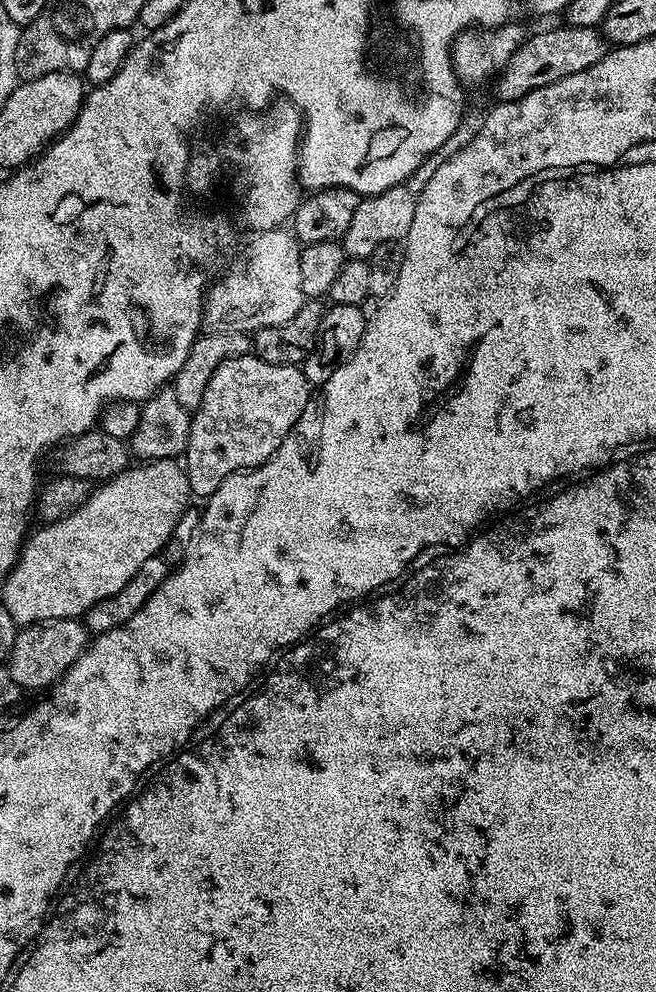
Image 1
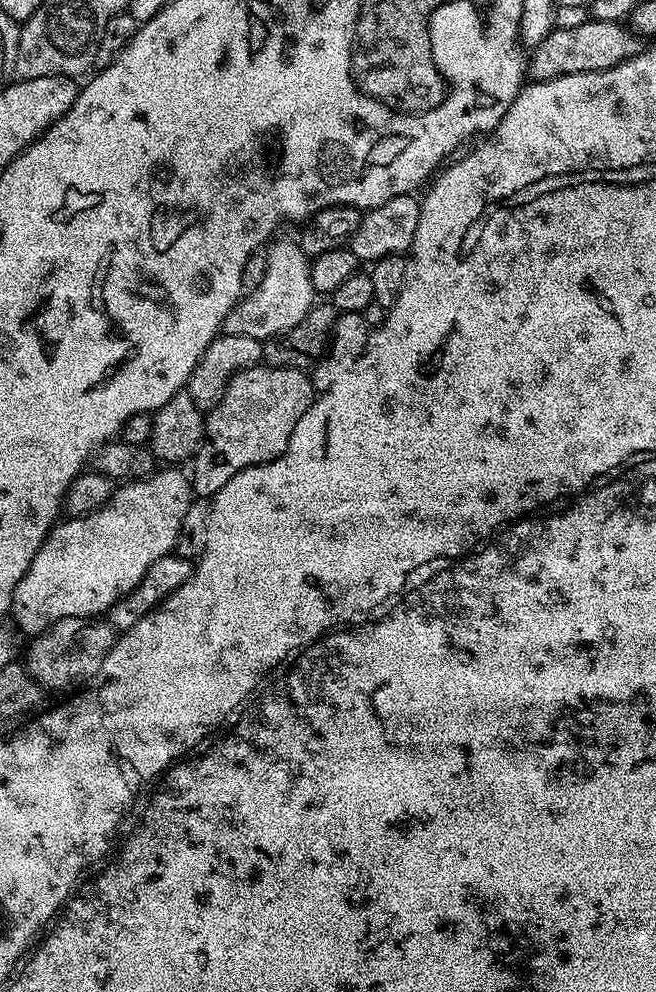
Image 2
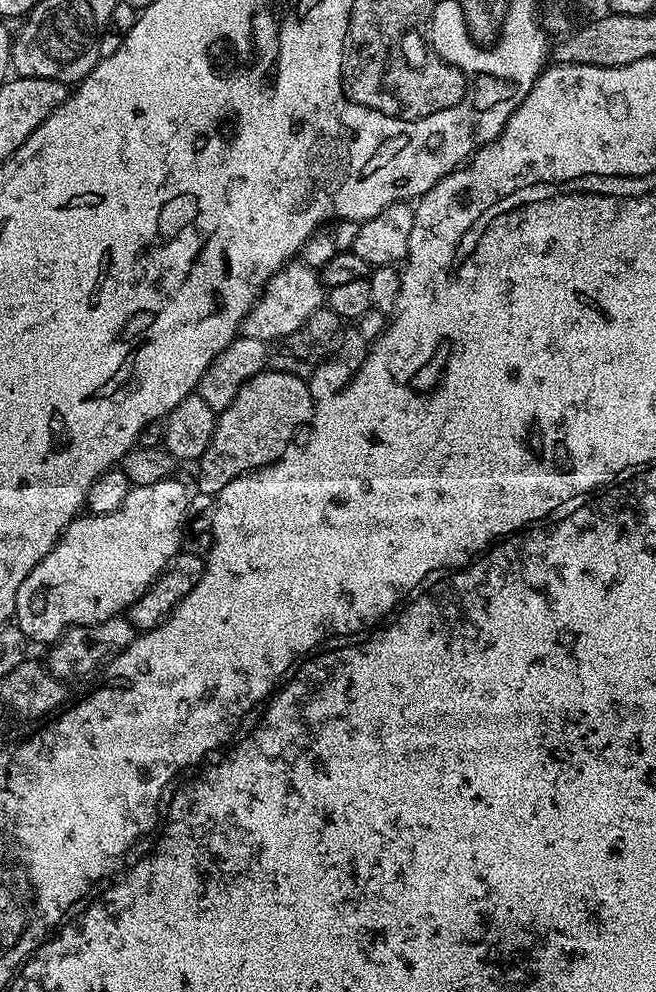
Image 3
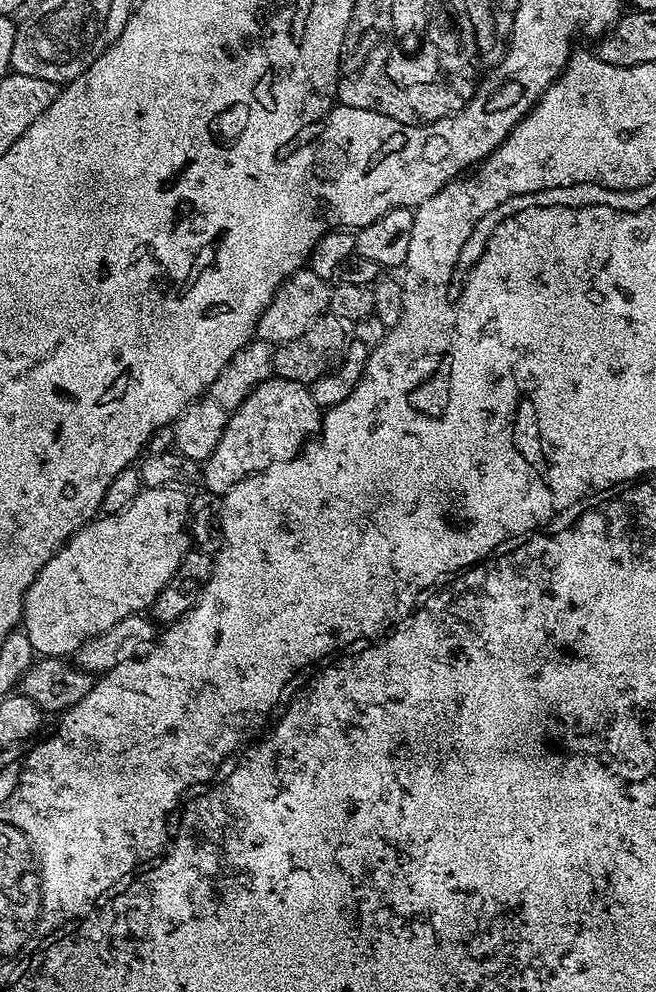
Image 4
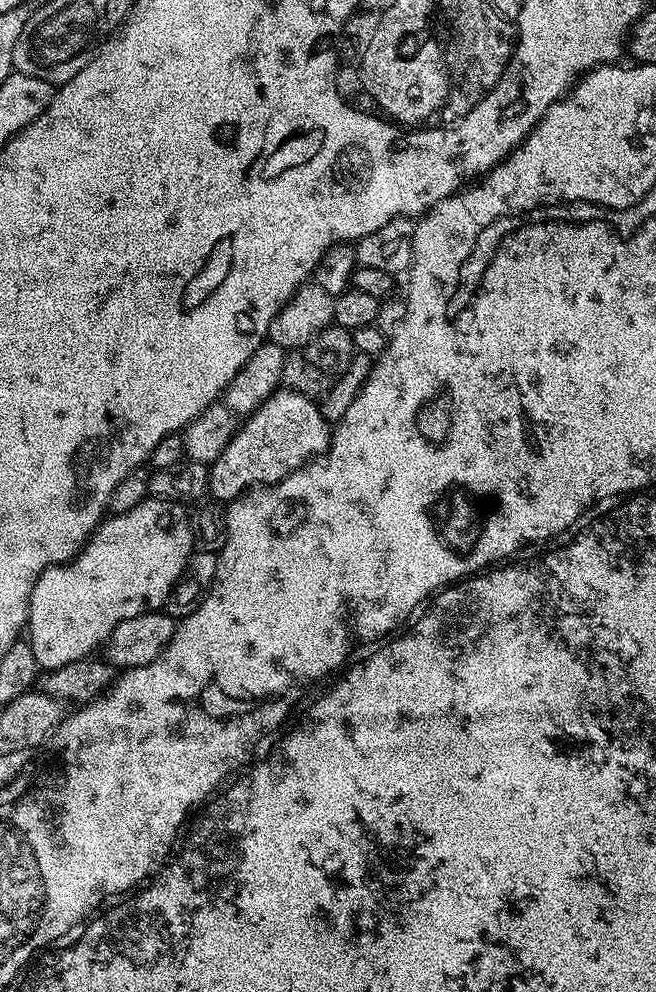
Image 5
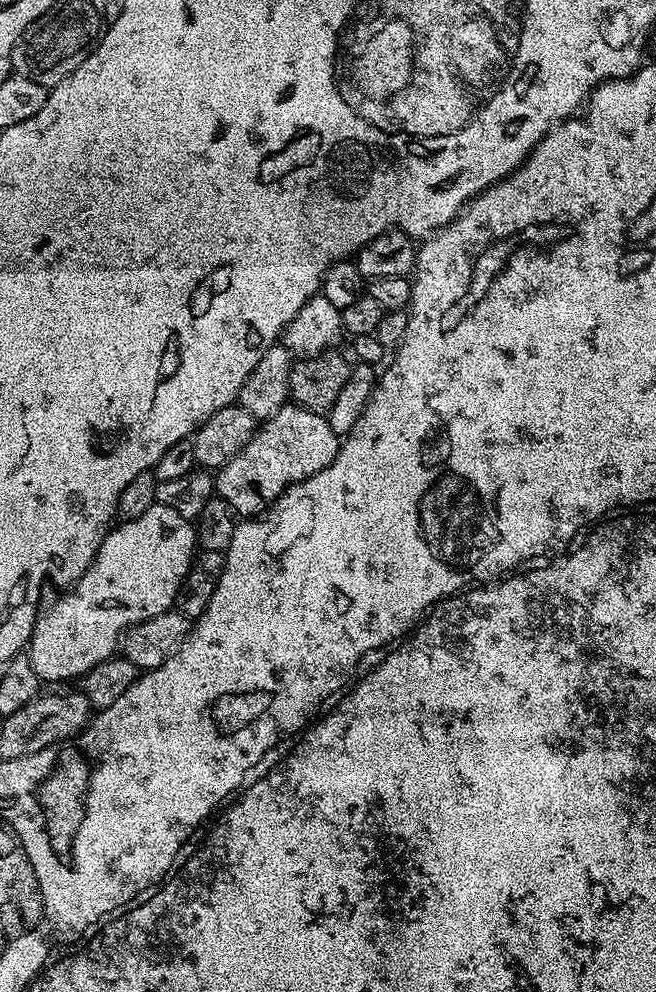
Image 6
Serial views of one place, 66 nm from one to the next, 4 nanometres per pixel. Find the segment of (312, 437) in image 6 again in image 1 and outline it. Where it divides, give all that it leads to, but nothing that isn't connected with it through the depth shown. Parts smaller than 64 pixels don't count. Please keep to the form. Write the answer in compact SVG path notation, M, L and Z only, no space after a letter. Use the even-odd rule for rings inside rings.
M254 354L222 362L210 374L206 394L192 412L186 453L192 496L210 497L230 474L264 464L282 446L309 399L310 385L303 367L266 362Z

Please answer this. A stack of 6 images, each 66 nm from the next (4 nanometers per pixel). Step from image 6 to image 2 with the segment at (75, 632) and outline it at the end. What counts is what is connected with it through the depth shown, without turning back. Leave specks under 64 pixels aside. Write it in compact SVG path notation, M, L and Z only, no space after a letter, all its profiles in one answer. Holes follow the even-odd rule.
M172 466L163 470L165 472L153 471L145 480L121 483L107 504L97 512L65 519L65 524L60 522L53 527L12 595L10 616L21 633L34 637L62 618L96 618L107 613L118 598L130 594L130 590L142 582L142 574L146 574L158 558L169 555L175 549L182 518L186 518L186 510L192 505L194 493L185 473L183 476Z

